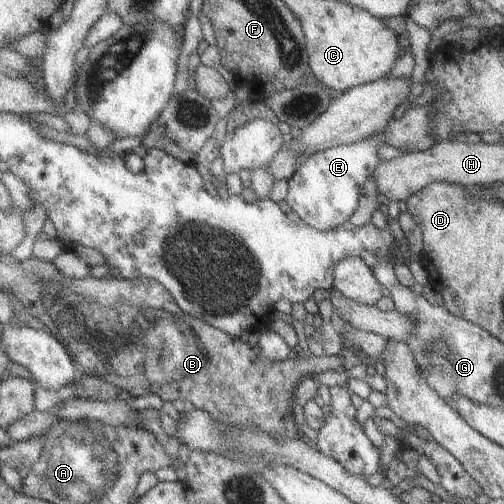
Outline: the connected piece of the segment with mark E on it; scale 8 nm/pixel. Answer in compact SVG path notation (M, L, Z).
M385 128L370 137L336 145L308 155L303 163L286 180L287 189L283 202L303 225L315 231L327 231L348 221L359 201L359 190L370 178L380 162L377 148L384 142Z

